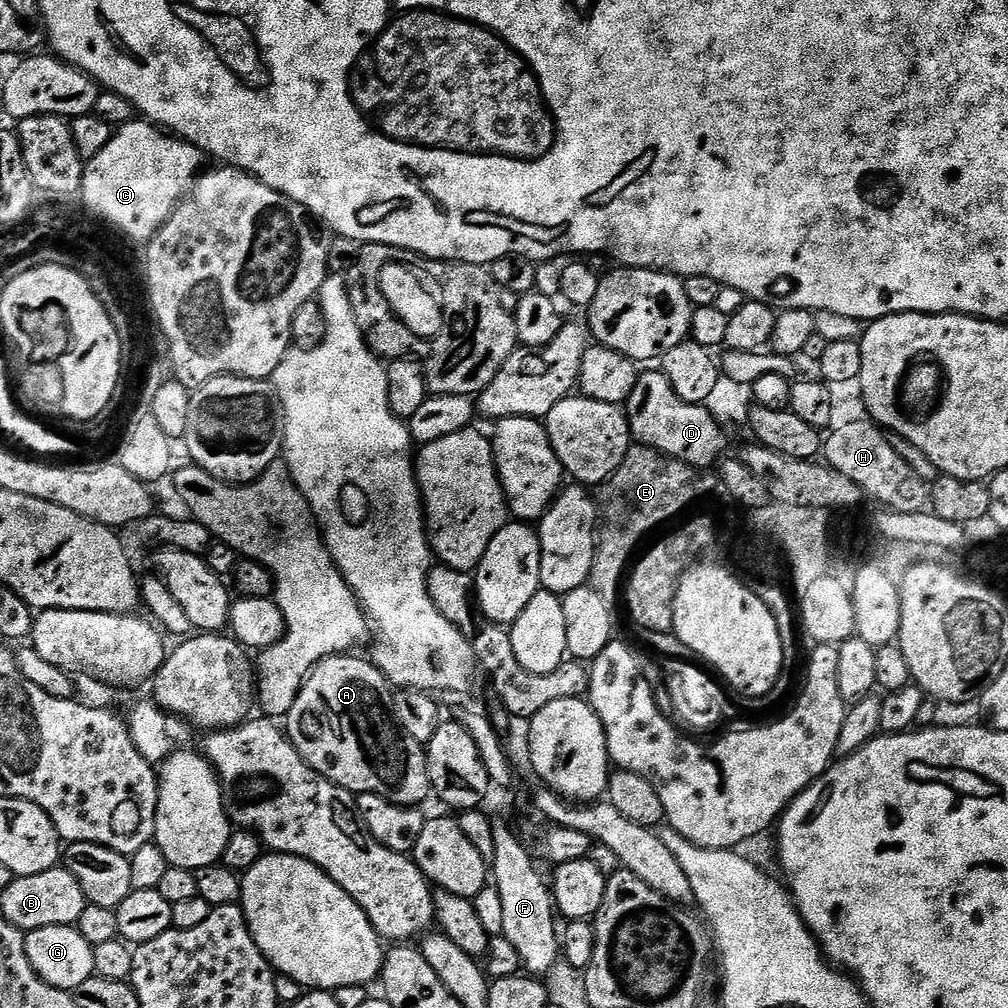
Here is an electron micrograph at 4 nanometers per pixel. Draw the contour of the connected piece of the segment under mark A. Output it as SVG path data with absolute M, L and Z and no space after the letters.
M341 654L338 656L328 656L324 660L319 660L308 672L308 677L304 680L302 690L294 698L294 706L290 706L286 717L286 735L291 740L292 745L298 750L300 757L307 762L310 767L317 772L322 778L326 778L330 782L334 782L340 788L353 794L378 794L382 798L386 798L395 804L406 804L409 806L423 805L423 800L430 796L430 785L428 783L428 753L425 745L414 742L414 738L410 738L400 728L396 722L396 717L392 715L389 708L390 700L389 681L383 672L372 663L371 659L364 658L359 660L356 654Z

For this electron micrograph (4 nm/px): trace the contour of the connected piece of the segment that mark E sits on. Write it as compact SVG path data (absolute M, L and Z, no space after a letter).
M629 448L622 466L609 480L599 485L597 492L600 493L595 493L594 496L598 509L598 539L591 588L598 590L598 594L602 594L602 598L609 602L615 601L619 592L621 595L622 581L633 559L632 551L635 550L636 543L647 532L654 531L659 524L666 523L671 516L678 515L687 504L694 503L699 496L708 496L719 488L721 491L721 477L719 480L714 473L712 470L701 471L653 448Z

